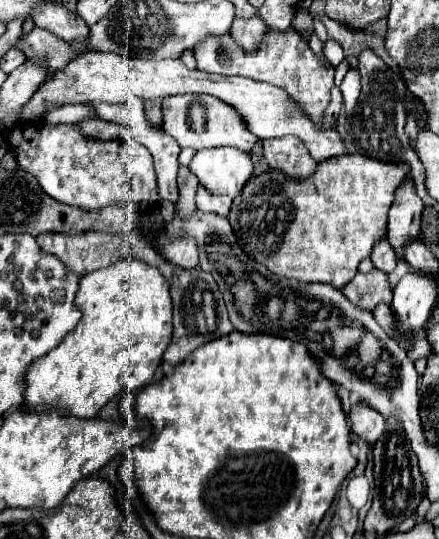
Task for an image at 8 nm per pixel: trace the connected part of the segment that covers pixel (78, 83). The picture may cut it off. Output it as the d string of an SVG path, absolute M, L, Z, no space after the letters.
M85 52L77 57L77 61L73 61L73 65L69 65L69 69L65 69L65 73L61 73L61 77L53 77L41 89L37 89L33 99L23 109L23 119L27 121L43 113L43 109L63 107L71 103L127 103L133 97L159 99L159 97L171 97L171 95L183 95L183 93L209 93L213 97L219 97L243 117L245 125L259 139L283 137L289 133L301 137L309 153L319 163L345 153L343 142L335 129L325 131L321 127L315 127L307 117L303 117L305 113L301 113L299 105L275 85L255 81L249 77L225 77L225 75L205 73L199 69L187 69L181 59L145 61L145 59L133 59L133 57L111 52Z

